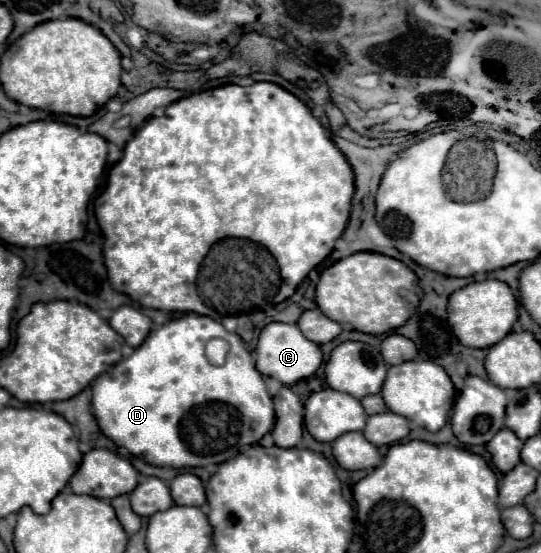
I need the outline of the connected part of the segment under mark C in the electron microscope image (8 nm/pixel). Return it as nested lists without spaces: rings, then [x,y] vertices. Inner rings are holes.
[[[272,322],[268,324],[258,338],[256,344],[256,368],[264,376],[276,378],[286,386],[292,386],[304,378],[312,378],[314,372],[322,364],[322,352],[320,346],[308,340],[296,324],[284,324],[284,322]]]

